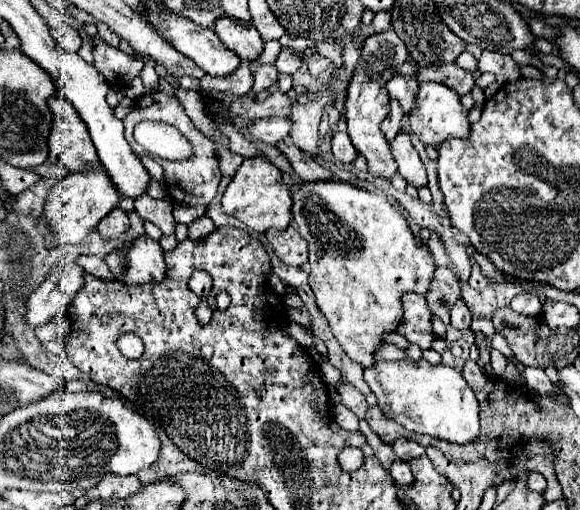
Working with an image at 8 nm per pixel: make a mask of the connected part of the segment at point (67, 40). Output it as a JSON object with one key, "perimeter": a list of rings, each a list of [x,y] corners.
{"perimeter":[[[63,25],[63,27],[53,27],[51,35],[57,41],[57,47],[61,51],[69,51],[69,53],[77,53],[81,47],[81,37],[79,33],[71,27],[71,25]]]}

